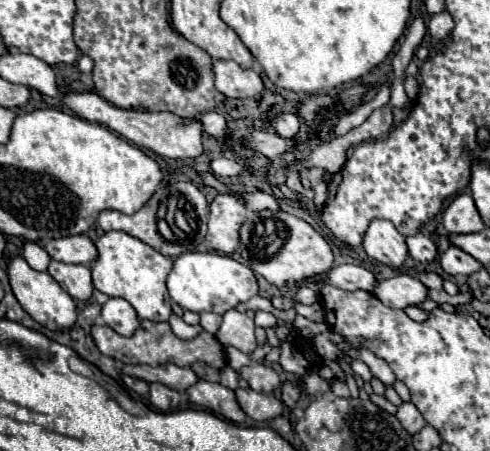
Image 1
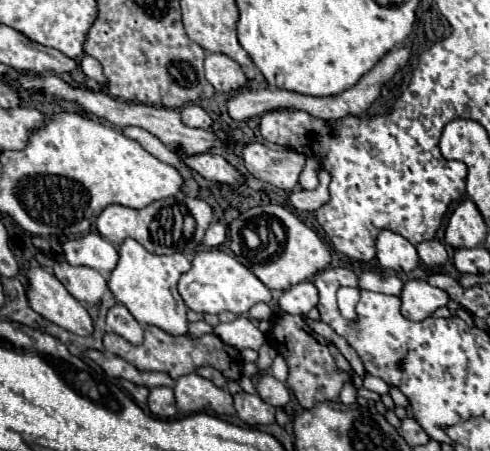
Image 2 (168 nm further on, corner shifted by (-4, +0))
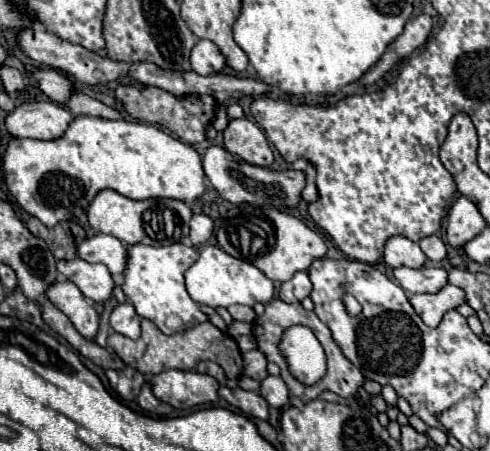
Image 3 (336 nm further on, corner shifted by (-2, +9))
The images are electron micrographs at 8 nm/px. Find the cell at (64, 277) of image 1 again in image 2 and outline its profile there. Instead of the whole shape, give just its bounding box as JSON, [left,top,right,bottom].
[53,261,107,303]

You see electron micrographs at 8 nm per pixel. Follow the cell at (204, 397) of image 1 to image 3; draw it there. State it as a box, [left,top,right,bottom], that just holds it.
[149,370,219,408]

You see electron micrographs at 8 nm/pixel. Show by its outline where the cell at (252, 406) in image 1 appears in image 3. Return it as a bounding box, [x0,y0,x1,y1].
[217,386,269,420]

